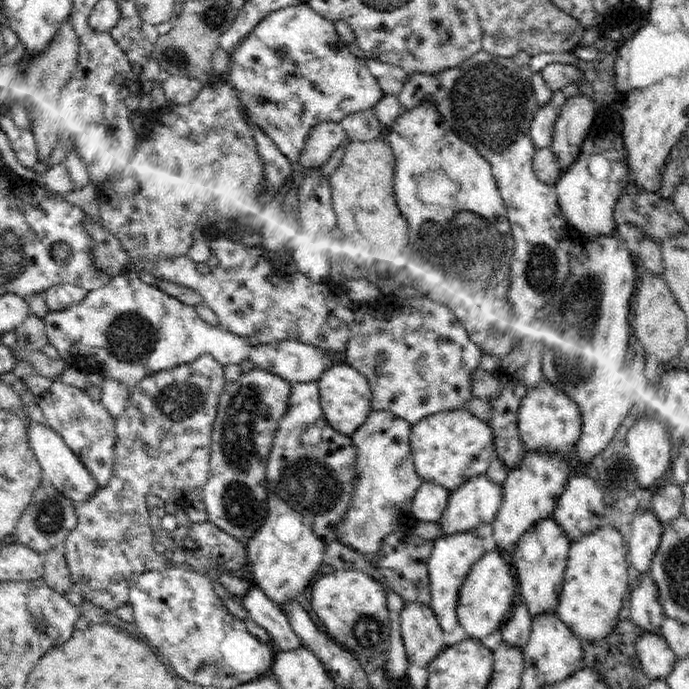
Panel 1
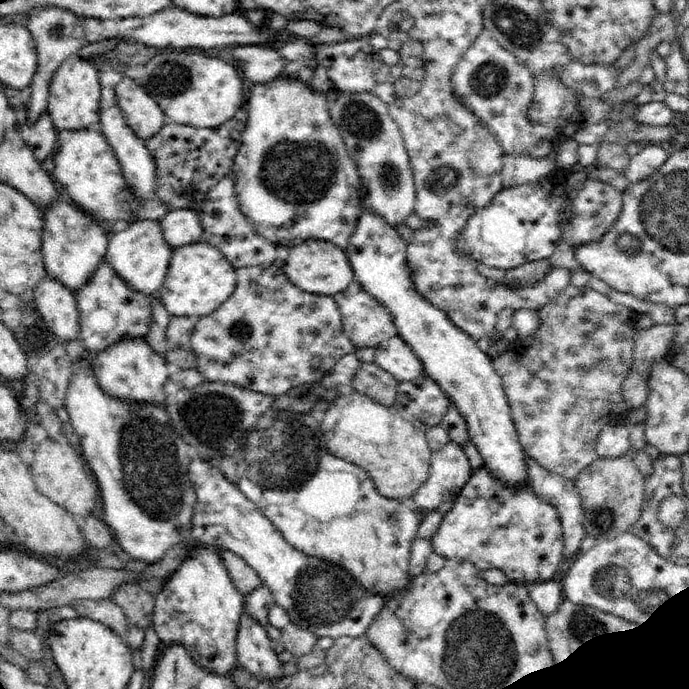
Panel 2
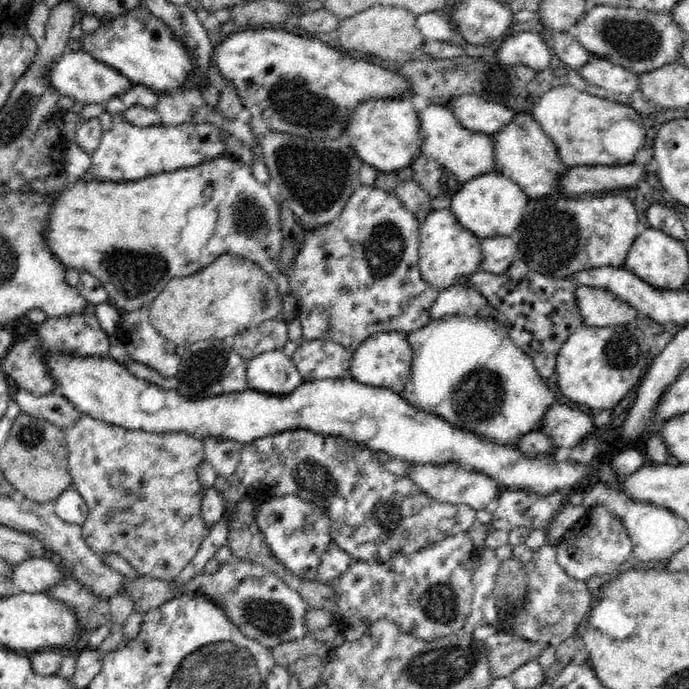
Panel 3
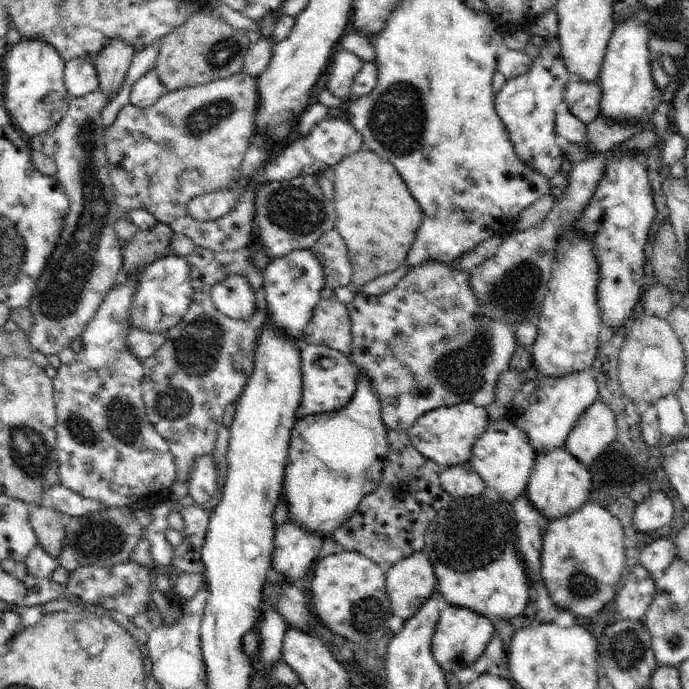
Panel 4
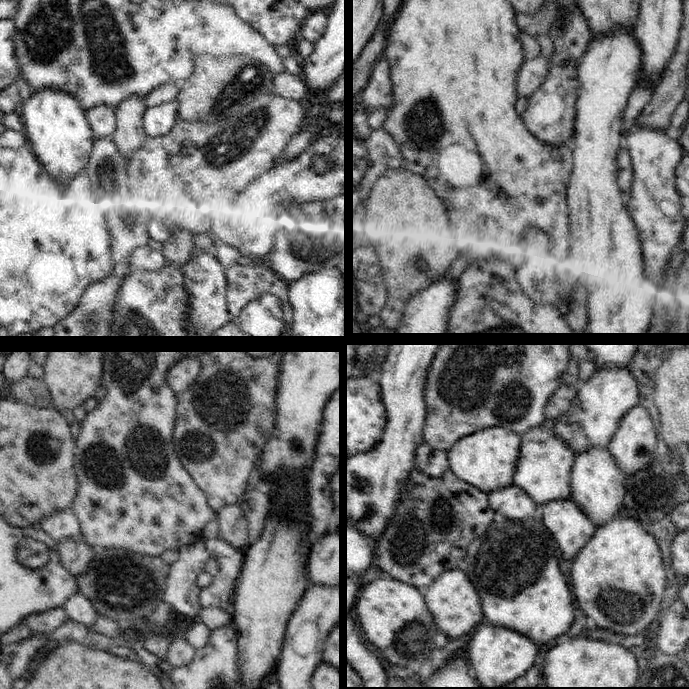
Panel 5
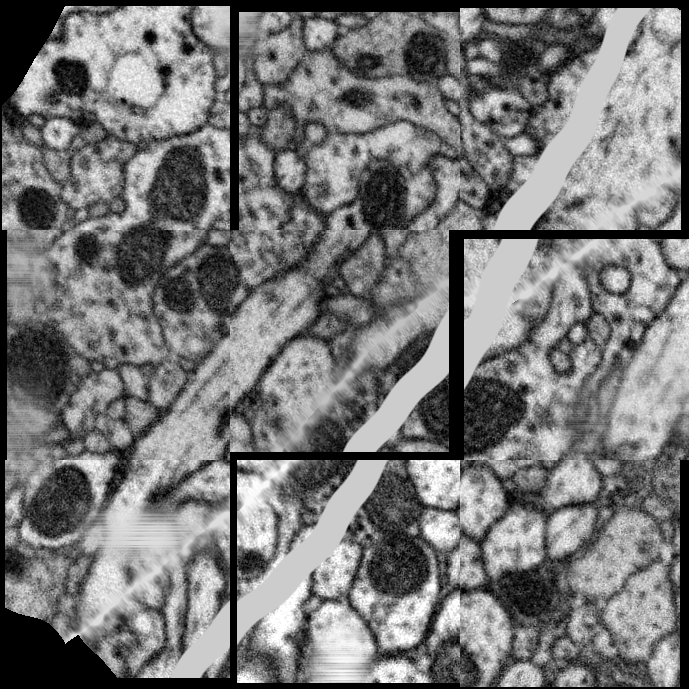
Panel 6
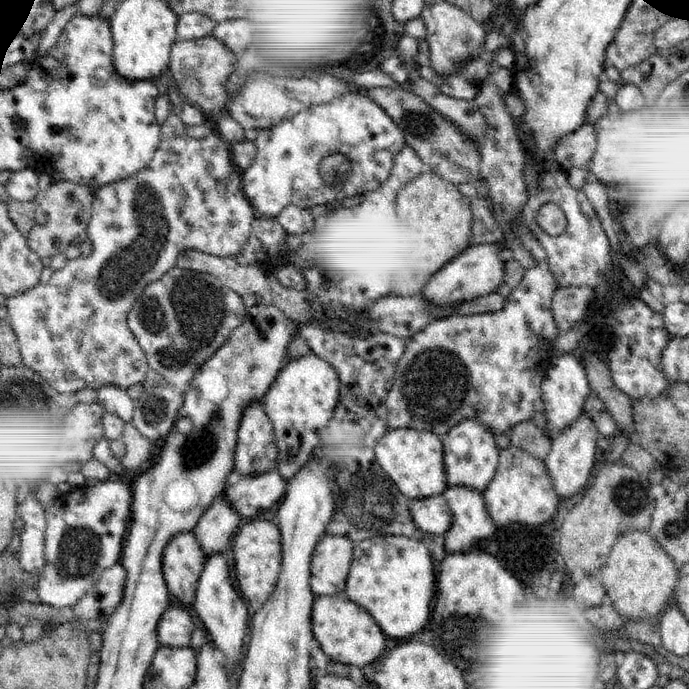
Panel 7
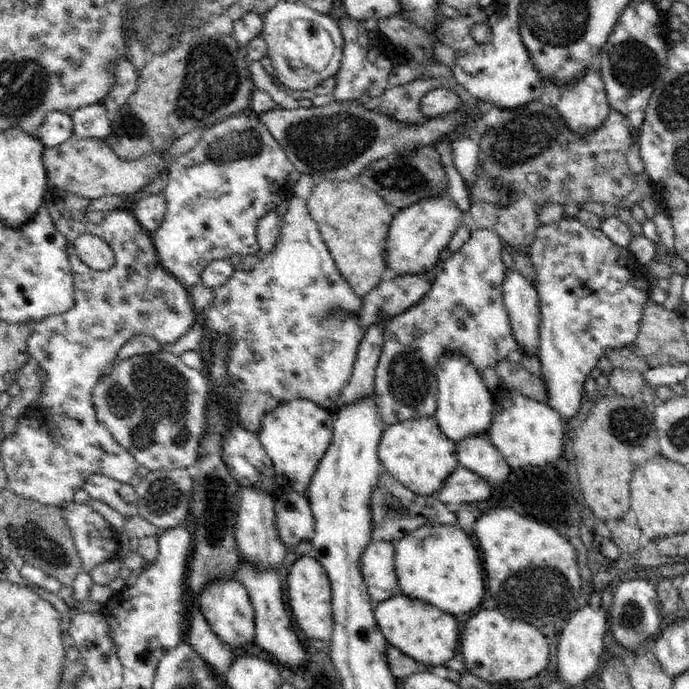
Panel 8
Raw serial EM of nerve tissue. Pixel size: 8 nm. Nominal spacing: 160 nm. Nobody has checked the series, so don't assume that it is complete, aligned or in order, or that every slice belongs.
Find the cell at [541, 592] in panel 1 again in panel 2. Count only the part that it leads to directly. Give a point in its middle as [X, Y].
[72, 245]

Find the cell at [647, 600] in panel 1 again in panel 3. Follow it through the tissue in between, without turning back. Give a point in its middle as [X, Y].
[674, 84]

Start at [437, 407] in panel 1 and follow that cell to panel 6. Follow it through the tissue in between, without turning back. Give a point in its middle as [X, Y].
[513, 419]

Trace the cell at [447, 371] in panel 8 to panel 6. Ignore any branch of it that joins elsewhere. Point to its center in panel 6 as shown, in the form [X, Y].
[477, 501]

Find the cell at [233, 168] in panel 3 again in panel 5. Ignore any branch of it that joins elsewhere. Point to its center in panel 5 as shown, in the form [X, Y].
[455, 53]

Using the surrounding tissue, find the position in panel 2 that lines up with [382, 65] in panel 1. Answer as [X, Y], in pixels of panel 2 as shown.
[436, 570]

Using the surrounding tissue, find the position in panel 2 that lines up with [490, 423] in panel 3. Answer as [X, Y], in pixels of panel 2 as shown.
[311, 146]

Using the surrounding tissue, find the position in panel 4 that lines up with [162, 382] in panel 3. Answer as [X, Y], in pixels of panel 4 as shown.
[289, 167]

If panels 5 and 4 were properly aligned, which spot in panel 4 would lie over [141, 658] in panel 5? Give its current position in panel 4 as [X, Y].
[107, 614]

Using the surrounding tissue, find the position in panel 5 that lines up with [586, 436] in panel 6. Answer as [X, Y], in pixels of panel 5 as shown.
[584, 316]

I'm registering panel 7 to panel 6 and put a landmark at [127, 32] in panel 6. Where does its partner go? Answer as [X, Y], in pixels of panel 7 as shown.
[66, 69]

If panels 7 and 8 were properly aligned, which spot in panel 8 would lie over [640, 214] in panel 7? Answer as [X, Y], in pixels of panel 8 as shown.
[544, 144]

